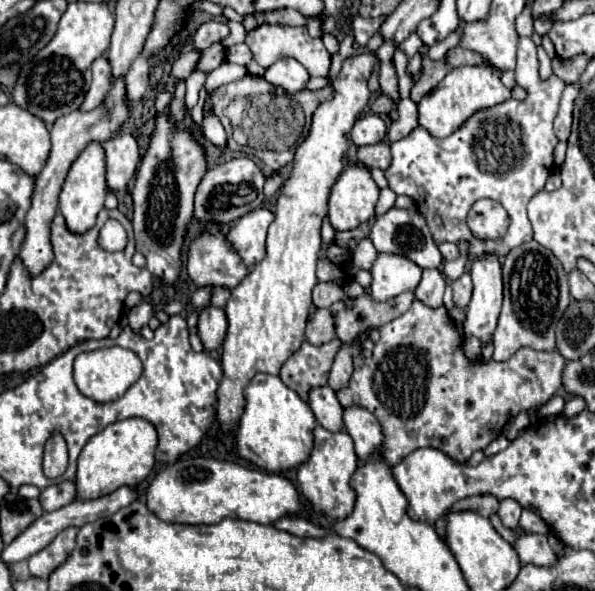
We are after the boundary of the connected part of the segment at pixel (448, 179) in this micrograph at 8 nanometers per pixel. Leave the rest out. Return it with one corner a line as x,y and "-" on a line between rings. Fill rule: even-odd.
529,37
519,39
515,76
518,86
528,92
526,100
506,100
492,108
478,110
454,134
442,140
428,136
424,128
414,128
406,138
392,144
392,166
386,170
390,188
396,194
414,198
436,244
458,244
464,240
470,260
488,254
504,258
512,248
530,240
526,206
530,198
544,190
546,178
554,168
558,138
552,122
566,83
555,74
544,82
538,78
536,44
-
480,198
492,198
506,208
510,228
504,240
480,242
468,232
466,214

